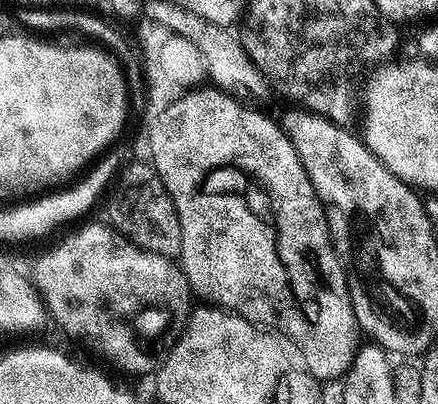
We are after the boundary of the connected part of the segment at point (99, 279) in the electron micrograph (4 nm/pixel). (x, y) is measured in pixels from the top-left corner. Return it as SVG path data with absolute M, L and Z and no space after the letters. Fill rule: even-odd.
M104 221L101 222L89 222L86 226L71 231L66 238L59 239L54 246L47 247L34 260L33 267L28 267L27 277L45 303L50 319L54 318L69 333L79 334L87 341L94 342L115 365L131 374L145 374L158 365L159 358L153 355L151 347L137 342L133 335L133 322L141 329L141 338L145 342L163 341L169 326L173 332L180 331L191 310L189 283L176 261L140 250L118 230Z

